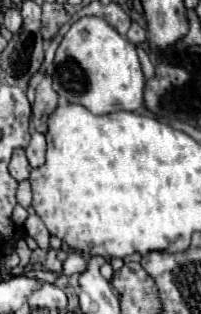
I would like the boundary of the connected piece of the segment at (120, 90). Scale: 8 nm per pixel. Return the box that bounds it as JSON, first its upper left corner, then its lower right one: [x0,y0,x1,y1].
[53,16,145,114]

